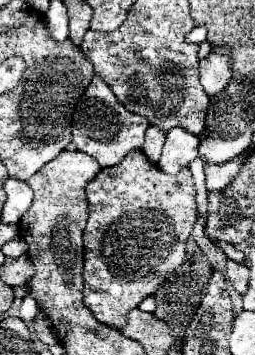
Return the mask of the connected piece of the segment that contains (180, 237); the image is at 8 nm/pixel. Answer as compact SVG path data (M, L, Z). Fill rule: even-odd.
M134 152L118 166L100 170L100 174L86 186L86 194L90 202L90 216L84 228L84 304L100 322L116 328L126 326L128 312L138 308L144 298L154 296L166 282L166 274L162 270L180 268L184 260L194 262L196 266L206 262L206 266L210 264L210 268L224 272L224 252L220 252L208 240L190 240L192 228L198 220L198 206L194 178L188 168L176 176L168 176L142 152Z

